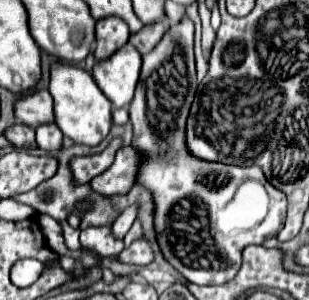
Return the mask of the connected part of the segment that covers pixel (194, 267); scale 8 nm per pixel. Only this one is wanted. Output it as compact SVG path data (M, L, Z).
M184 18L178 26L172 26L162 42L148 54L142 56L142 74L140 82L136 88L136 96L130 104L130 122L134 126L134 140L132 148L136 148L142 156L138 174L136 174L136 184L142 188L148 188L152 194L154 202L154 230L156 230L156 240L158 246L164 254L164 258L188 280L194 284L226 284L238 274L238 266L242 260L242 248L248 244L262 244L266 238L276 236L282 226L284 218L274 218L274 220L262 220L262 224L256 224L250 230L242 230L232 236L224 236L218 226L218 210L224 208L228 202L234 200L238 188L244 190L248 182L258 182L266 188L270 200L276 200L276 188L266 180L262 170L258 166L228 166L222 162L208 162L208 160L198 160L196 156L190 156L190 150L186 148L186 120L190 114L190 104L196 94L196 64L194 64L194 24L192 20Z

